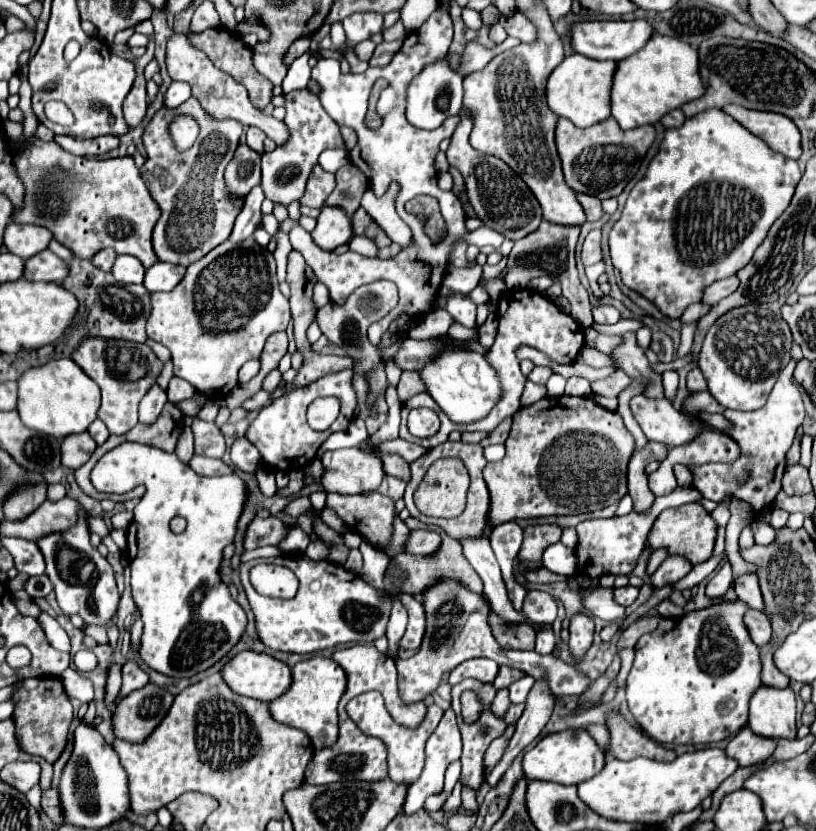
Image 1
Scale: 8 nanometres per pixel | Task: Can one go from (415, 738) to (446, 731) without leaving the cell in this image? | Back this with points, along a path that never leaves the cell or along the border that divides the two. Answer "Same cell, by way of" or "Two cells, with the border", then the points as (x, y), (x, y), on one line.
Two cells, with the border (409, 786), (420, 777), (421, 772), (424, 770), (425, 744), (428, 742), (433, 730), (439, 725), (443, 712)

